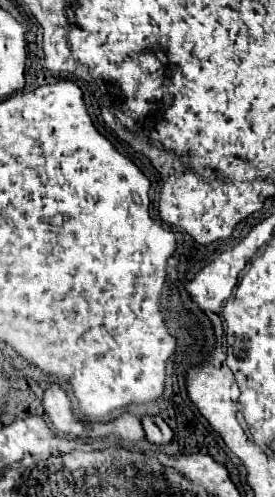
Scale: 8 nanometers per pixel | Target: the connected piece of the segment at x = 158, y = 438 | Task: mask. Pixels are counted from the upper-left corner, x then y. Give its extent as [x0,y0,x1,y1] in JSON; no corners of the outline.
[141,415,173,445]

